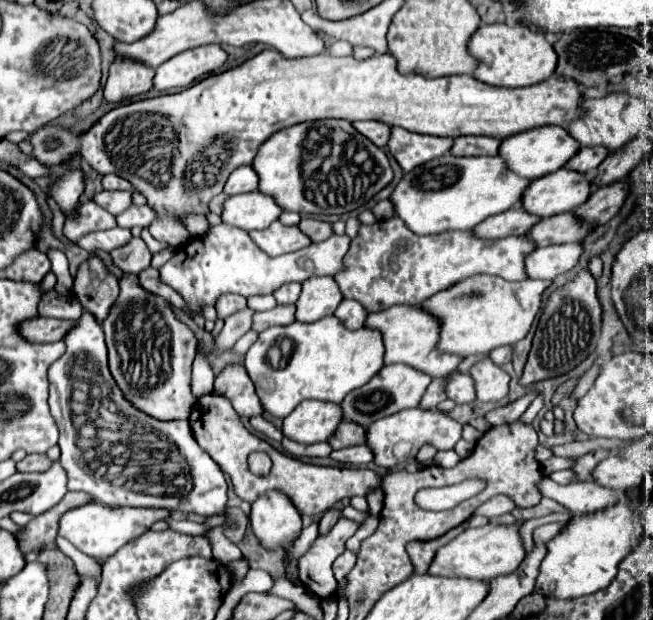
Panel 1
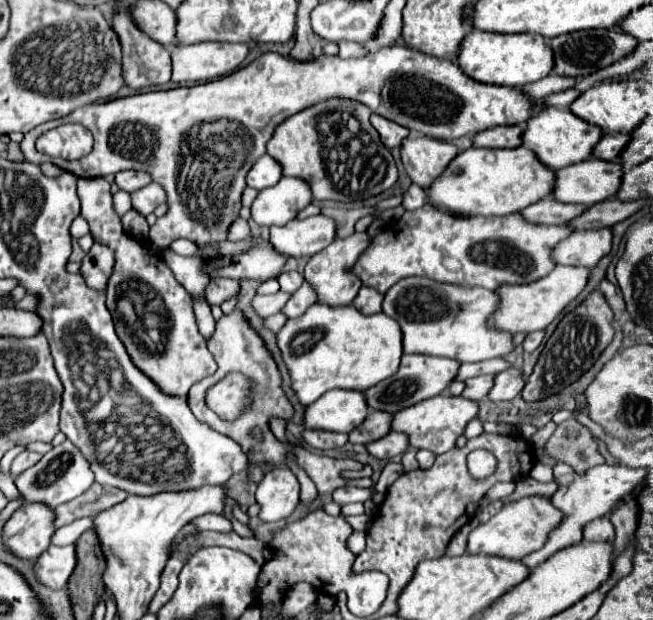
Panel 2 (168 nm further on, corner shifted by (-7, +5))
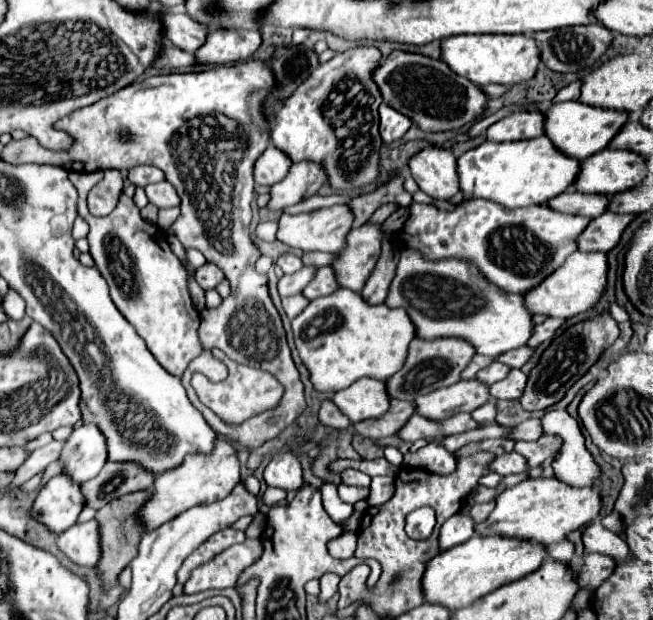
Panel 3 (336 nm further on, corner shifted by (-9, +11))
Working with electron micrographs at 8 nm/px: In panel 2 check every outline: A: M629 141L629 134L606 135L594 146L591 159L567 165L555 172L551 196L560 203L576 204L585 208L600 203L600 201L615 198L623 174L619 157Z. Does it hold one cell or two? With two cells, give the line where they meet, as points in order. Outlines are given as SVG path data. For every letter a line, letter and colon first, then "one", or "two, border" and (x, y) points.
A: two, border (592, 156), (601, 160), (619, 162)

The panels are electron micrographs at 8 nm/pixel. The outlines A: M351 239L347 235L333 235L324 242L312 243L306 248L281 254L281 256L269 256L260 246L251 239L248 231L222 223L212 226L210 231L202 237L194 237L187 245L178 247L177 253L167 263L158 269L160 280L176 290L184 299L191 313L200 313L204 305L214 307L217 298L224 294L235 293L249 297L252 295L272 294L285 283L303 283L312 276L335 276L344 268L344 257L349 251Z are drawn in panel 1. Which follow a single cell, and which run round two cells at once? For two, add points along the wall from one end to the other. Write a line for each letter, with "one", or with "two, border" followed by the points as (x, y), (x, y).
A: one

